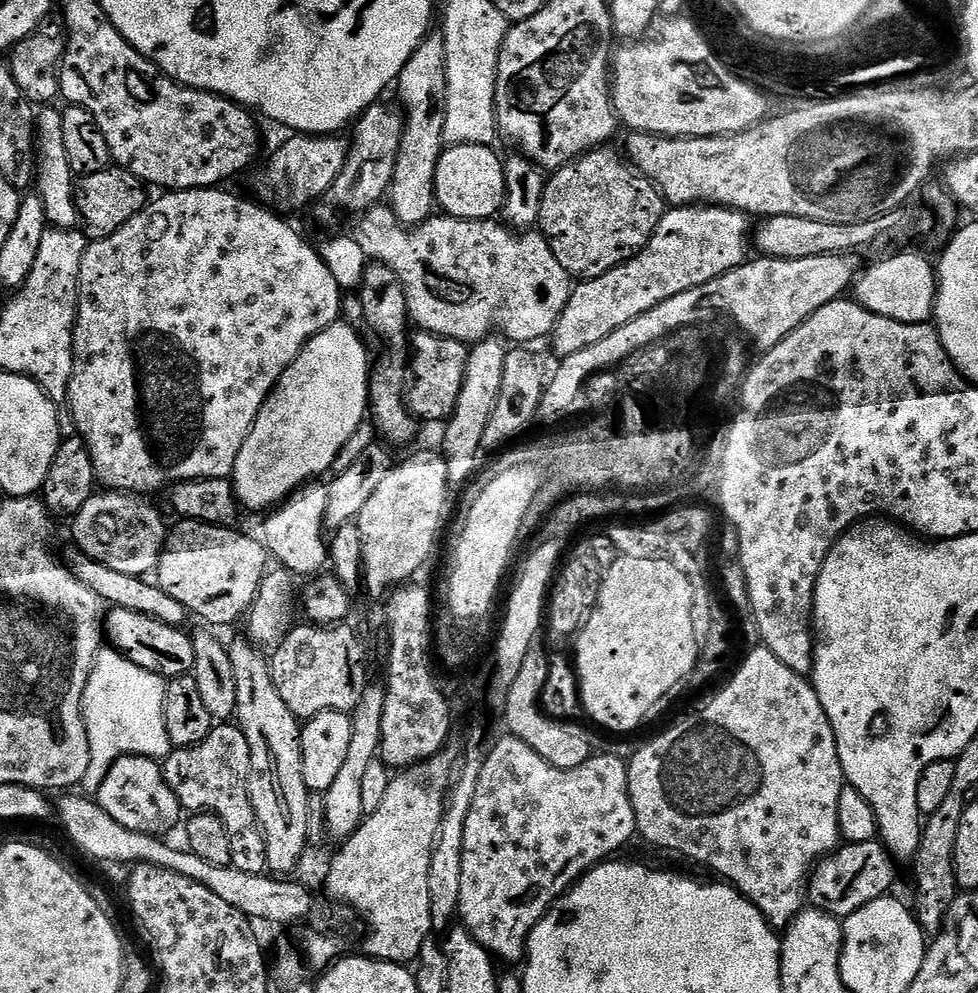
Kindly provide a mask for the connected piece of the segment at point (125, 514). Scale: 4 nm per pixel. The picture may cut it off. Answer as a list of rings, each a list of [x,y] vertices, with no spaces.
[[[97,491],[86,502],[86,506],[82,506],[82,510],[78,510],[78,514],[71,521],[72,536],[76,539],[75,547],[79,551],[85,552],[90,558],[110,566],[110,570],[118,570],[121,574],[147,577],[149,574],[155,573],[156,564],[164,552],[164,541],[168,539],[170,528],[169,525],[164,525],[159,510],[144,500],[147,499],[137,498],[126,492]]]

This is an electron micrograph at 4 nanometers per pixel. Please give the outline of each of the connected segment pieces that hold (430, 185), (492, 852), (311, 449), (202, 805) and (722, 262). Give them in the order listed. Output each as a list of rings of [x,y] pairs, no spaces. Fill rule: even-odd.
[[[430,34],[400,72],[398,89],[404,114],[404,134],[390,189],[390,207],[406,226],[425,224],[437,207],[436,171],[438,158],[446,147],[443,140],[447,100],[446,66],[444,37]]]
[[[504,734],[504,737],[497,742],[487,753],[484,764],[481,766],[480,777],[477,782],[473,805],[470,806],[470,812],[466,817],[465,833],[462,843],[462,886],[461,898],[458,913],[458,920],[463,927],[468,929],[468,933],[484,947],[491,952],[497,961],[500,960],[520,960],[523,961],[526,956],[528,939],[538,926],[538,922],[548,913],[548,909],[584,875],[597,864],[615,857],[619,848],[624,848],[631,842],[632,836],[637,835],[636,819],[634,818],[634,806],[630,802],[628,793],[628,765],[625,757],[620,756],[600,756],[593,754],[589,760],[582,762],[582,766],[574,766],[574,770],[562,770],[561,768],[552,768],[526,742],[522,742],[516,736]]]
[[[337,322],[313,336],[298,358],[282,374],[276,388],[266,398],[242,450],[232,467],[232,488],[236,491],[237,501],[252,512],[263,513],[284,503],[292,493],[305,484],[315,481],[323,472],[332,472],[342,446],[354,438],[354,434],[365,423],[370,412],[368,403],[368,378],[370,360],[368,352],[348,322]]]
[[[228,722],[213,727],[212,733],[202,742],[189,748],[175,749],[169,756],[163,757],[162,767],[170,790],[174,790],[181,809],[185,813],[211,812],[226,826],[228,837],[232,843],[232,867],[245,871],[246,874],[263,873],[268,868],[266,842],[264,841],[264,832],[254,814],[254,806],[250,802],[250,790],[248,789],[250,770],[252,769],[250,742],[246,742],[246,734],[242,734],[240,727],[233,726]]]
[[[672,206],[664,213],[656,233],[637,256],[593,280],[577,283],[556,328],[550,333],[552,348],[563,358],[602,342],[618,326],[646,314],[654,306],[691,288],[717,280],[749,259],[749,217],[734,208]]]

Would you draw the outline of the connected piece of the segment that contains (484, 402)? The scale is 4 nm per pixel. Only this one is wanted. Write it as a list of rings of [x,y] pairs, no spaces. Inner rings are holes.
[[[489,338],[471,345],[466,362],[466,378],[458,394],[455,410],[446,421],[448,429],[444,432],[442,455],[448,464],[449,485],[456,486],[472,476],[476,468],[476,455],[481,455],[484,447],[483,435],[486,426],[492,421],[496,403],[502,390],[502,370],[506,366],[509,349],[504,348],[505,341],[500,338]]]

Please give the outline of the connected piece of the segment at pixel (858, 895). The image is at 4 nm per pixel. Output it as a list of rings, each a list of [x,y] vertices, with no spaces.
[[[879,839],[857,844],[845,843],[825,856],[812,870],[808,882],[807,903],[813,909],[843,918],[862,910],[870,902],[889,895],[896,880],[897,861]]]

